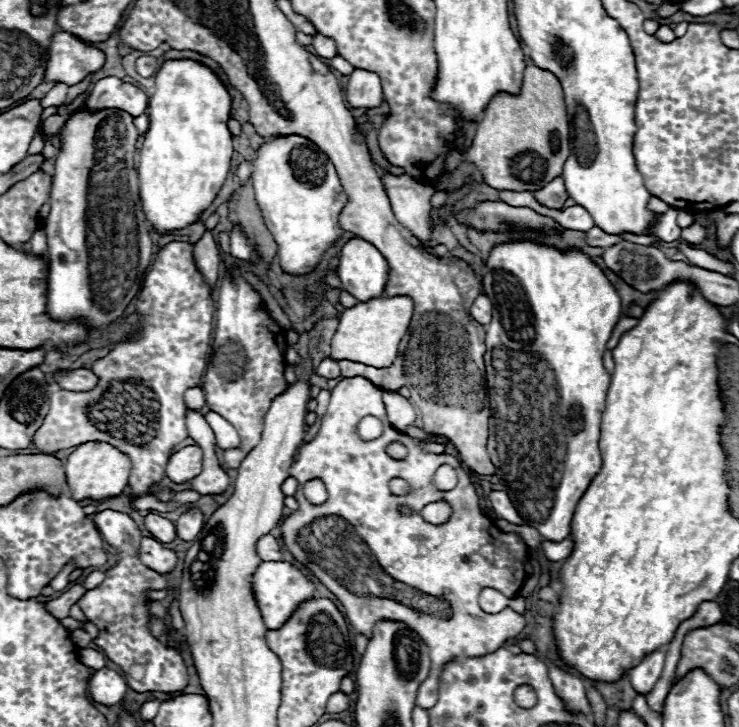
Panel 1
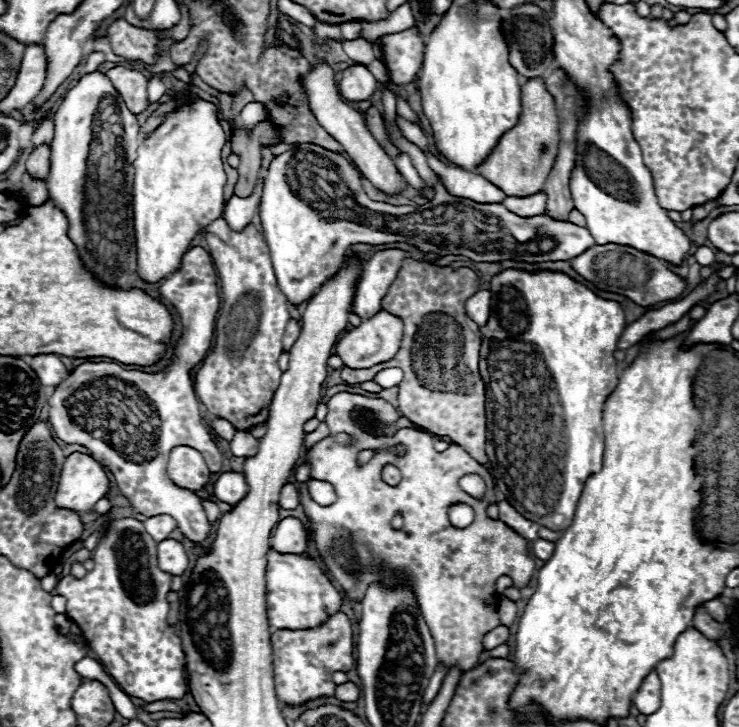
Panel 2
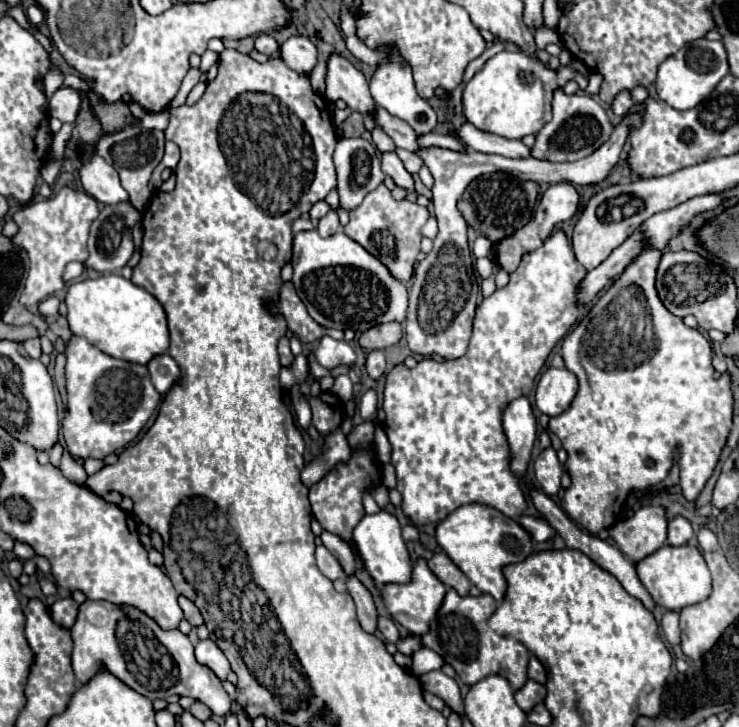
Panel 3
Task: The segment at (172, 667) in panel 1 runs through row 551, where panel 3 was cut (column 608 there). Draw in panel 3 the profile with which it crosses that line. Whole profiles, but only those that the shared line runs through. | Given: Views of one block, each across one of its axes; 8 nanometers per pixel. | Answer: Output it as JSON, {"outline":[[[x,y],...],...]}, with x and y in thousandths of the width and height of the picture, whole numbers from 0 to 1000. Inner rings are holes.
{"outline":[[[758,121],[750,129],[747,149],[750,149],[747,165],[728,182],[725,198],[720,201],[723,217],[744,220],[744,223],[785,220],[785,217],[801,212],[804,206],[809,206],[828,184],[828,168],[825,168],[820,151],[806,138],[801,138],[796,129],[766,132]]]}

